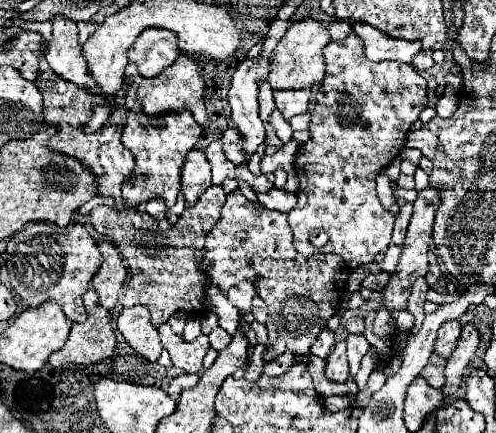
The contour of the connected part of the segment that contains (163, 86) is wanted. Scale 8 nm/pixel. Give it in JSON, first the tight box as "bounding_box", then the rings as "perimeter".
{"bounding_box":[124,54,208,128],"perimeter":[[[180,54],[180,58],[168,68],[168,78],[162,74],[158,78],[142,78],[138,74],[138,70],[134,68],[134,64],[128,64],[126,68],[126,78],[124,84],[136,82],[138,84],[138,96],[142,102],[142,110],[146,114],[162,114],[162,112],[182,112],[182,110],[190,110],[194,114],[194,118],[198,118],[198,122],[206,128],[208,126],[208,116],[206,116],[206,108],[202,102],[202,94],[204,94],[204,78],[202,78],[202,68],[186,54]]]}

